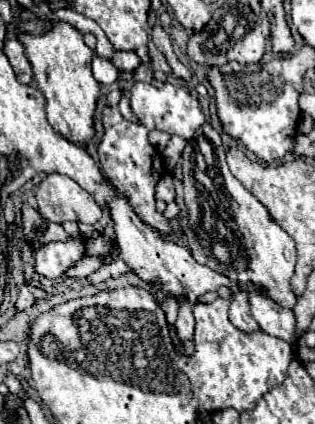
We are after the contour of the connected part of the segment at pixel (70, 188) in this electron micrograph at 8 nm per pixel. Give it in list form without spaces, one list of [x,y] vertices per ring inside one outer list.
[[[48,174],[40,182],[36,200],[40,214],[56,224],[62,224],[64,220],[96,224],[102,216],[94,198],[72,178],[62,174]]]

